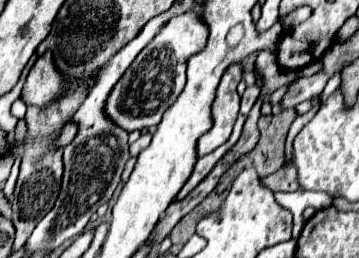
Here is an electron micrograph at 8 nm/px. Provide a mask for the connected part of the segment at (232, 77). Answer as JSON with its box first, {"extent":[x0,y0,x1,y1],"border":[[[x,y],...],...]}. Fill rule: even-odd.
{"extent":[199,65,241,157],"border":[[[233,65],[231,69],[227,69],[217,89],[213,105],[213,127],[199,139],[199,157],[223,145],[231,135],[235,117],[239,113],[239,95],[237,95],[239,81],[241,81],[241,65]]]}

